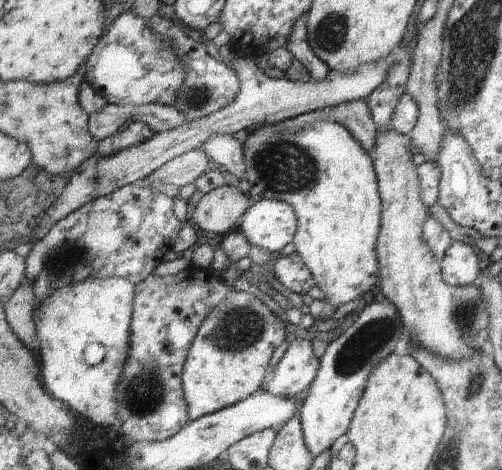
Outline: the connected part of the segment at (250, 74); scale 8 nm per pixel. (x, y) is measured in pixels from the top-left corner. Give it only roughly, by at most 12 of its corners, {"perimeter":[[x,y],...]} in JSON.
{"perimeter":[[396,51],[325,78],[270,78],[235,56],[240,93],[202,119],[73,172],[36,219],[42,233],[213,135],[367,100]]}

